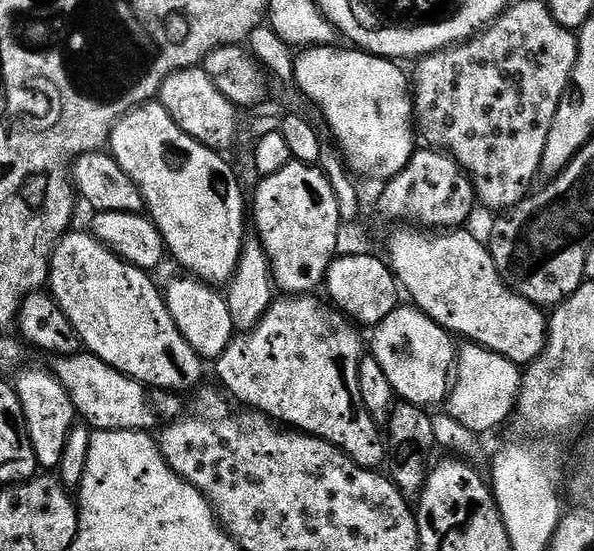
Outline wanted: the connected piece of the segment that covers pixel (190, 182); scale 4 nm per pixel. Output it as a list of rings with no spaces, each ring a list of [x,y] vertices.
[[[147,103],[125,113],[110,132],[108,149],[128,179],[132,179],[132,183],[136,183],[142,193],[145,212],[162,232],[169,256],[175,257],[186,268],[183,270],[198,280],[215,287],[225,286],[234,276],[242,249],[248,240],[248,197],[242,194],[242,185],[233,167],[222,158],[225,156],[184,132],[160,103]]]

